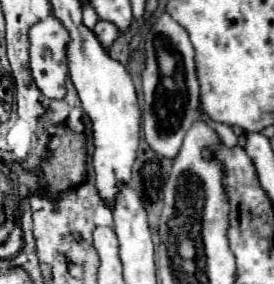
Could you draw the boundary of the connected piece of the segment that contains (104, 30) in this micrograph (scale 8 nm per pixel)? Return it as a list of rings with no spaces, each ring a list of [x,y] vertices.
[[[98,22],[96,28],[94,28],[94,36],[98,38],[100,46],[102,46],[104,50],[108,50],[108,48],[112,46],[112,42],[118,38],[118,30],[116,30],[114,24],[110,24],[110,22]]]

